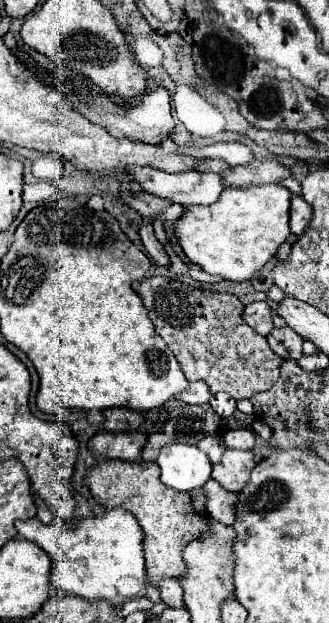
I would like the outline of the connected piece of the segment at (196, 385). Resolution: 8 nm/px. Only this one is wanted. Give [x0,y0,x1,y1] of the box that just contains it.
[181,381,211,405]

